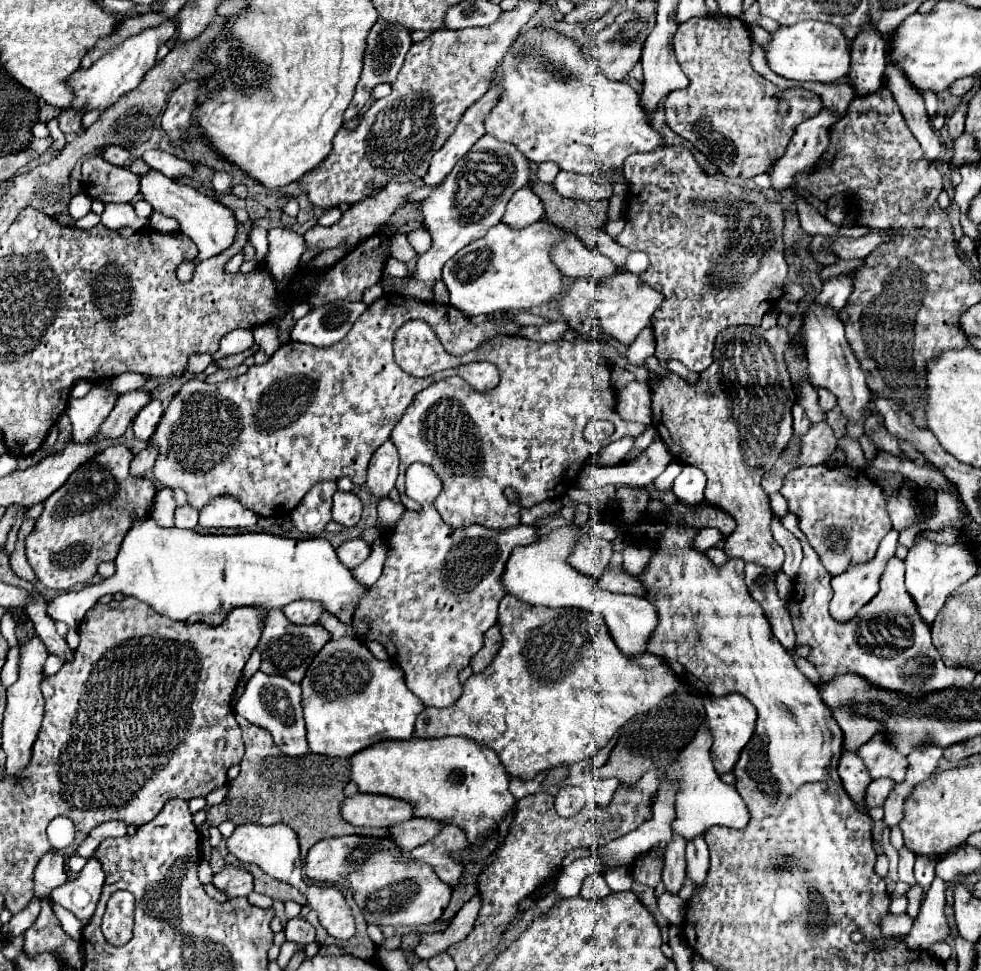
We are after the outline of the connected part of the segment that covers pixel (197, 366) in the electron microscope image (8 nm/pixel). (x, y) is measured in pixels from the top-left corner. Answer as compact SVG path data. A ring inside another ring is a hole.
M199 354L199 356L193 356L193 358L191 358L191 366L189 366L187 370L189 370L189 372L203 372L211 362L213 362L213 356Z

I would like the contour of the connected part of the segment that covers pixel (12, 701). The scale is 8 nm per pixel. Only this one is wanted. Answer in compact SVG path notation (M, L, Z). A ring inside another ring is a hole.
M37 634L29 636L27 640L19 644L19 678L7 690L7 708L5 708L5 718L3 718L3 744L1 746L7 754L5 776L17 774L21 768L27 766L31 758L31 744L35 742L35 736L43 720L43 696L39 690L39 684L43 680L43 664L47 656L49 652Z

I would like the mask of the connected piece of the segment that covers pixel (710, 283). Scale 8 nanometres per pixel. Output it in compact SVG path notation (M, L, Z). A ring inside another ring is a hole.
M681 146L659 148L659 152L639 158L641 160L631 160L631 170L625 170L627 180L649 184L631 184L631 190L627 192L629 206L623 216L627 224L623 234L615 240L629 250L649 254L651 264L639 278L665 296L665 302L651 320L657 342L655 356L659 360L681 360L693 372L703 372L711 364L713 342L719 330L733 324L759 326L763 314L783 296L783 282L787 276L781 238L783 208L769 202L759 190L747 190L707 176L691 152ZM645 170L663 170L665 174L645 174ZM753 252L759 252L759 270L747 268L753 264Z

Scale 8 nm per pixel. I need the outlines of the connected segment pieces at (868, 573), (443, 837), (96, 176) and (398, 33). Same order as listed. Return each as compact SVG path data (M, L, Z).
M891 530L879 544L879 550L875 554L875 558L871 558L865 564L855 564L851 568L847 568L843 574L833 576L831 578L831 586L833 586L833 600L831 600L831 616L835 616L835 620L851 620L851 616L855 616L855 612L859 612L877 592L879 592L879 580L881 574L885 570L885 564L889 558L895 556L895 551L898 546L899 533Z
M451 824L443 828L443 832L435 836L435 840L429 840L427 844L417 846L411 852L405 852L405 856L431 864L435 874L455 890L461 884L461 876L465 870L463 864L455 860L455 856L467 846L469 844L467 844L465 832L459 826Z
M101 156L87 158L81 166L83 184L91 198L107 202L131 202L139 192L137 174L127 168L107 164Z
M377 20L375 28L371 28L371 36L367 38L367 50L365 50L365 66L363 66L363 72L361 72L361 80L357 84L357 90L355 90L355 96L353 96L353 104L347 108L345 112L345 120L351 122L359 112L361 108L371 100L373 96L373 88L381 82L393 82L403 66L403 60L405 60L405 54L411 46L411 36L407 34L405 28L399 28L399 26L387 26L383 24L383 20Z

